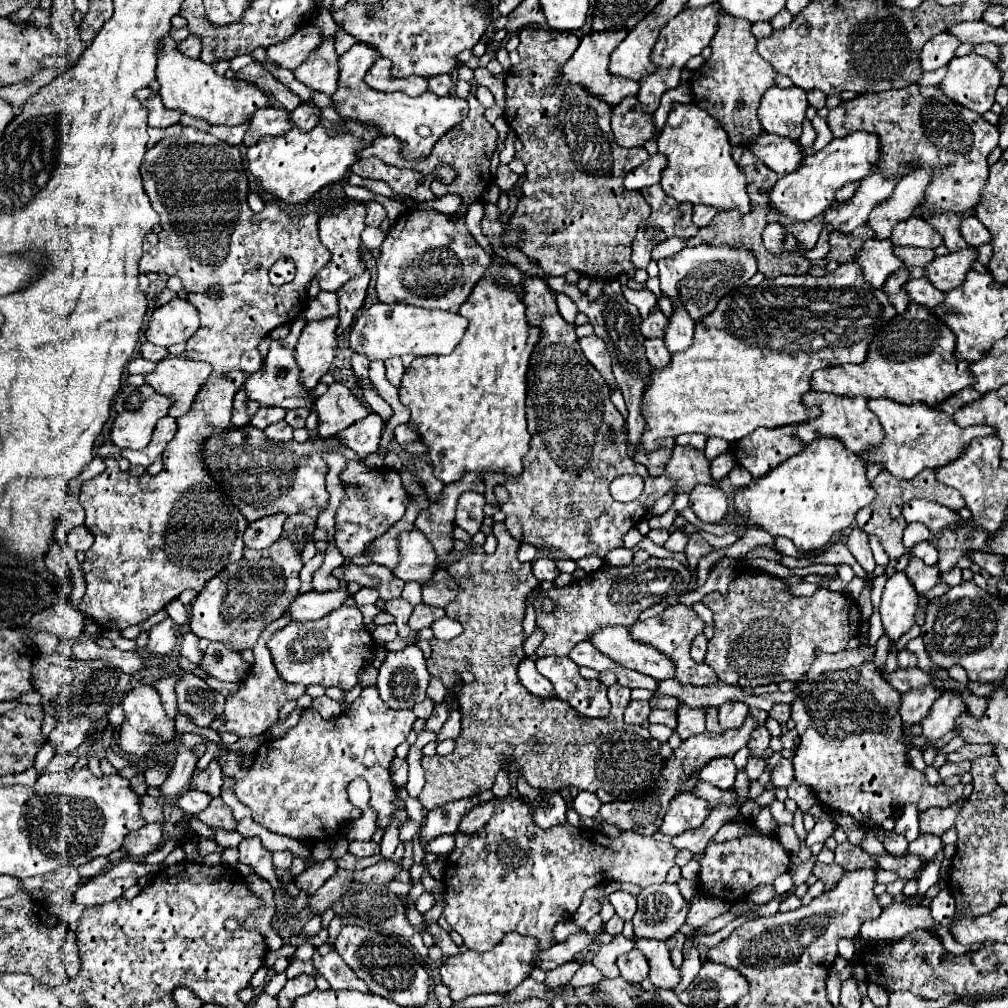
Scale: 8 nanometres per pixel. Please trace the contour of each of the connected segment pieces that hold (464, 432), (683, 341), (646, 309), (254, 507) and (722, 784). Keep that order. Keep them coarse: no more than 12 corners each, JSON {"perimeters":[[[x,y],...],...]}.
{"perimeters":[[[491,276],[399,400],[445,484],[519,476],[541,334]],[[673,306],[665,328],[671,354],[689,348],[695,322]],[[623,286],[627,301],[647,318],[657,304],[647,289],[633,290]],[[257,428],[205,442],[213,480],[249,522],[327,508],[337,440]],[[731,758],[713,760],[699,778],[731,790],[737,768]]]}

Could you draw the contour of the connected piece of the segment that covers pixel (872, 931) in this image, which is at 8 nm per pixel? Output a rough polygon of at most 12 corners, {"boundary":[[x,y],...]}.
{"boundary":[[889,904],[861,928],[869,944],[901,940],[915,930],[929,930],[947,952],[970,951],[937,924],[925,906]]}

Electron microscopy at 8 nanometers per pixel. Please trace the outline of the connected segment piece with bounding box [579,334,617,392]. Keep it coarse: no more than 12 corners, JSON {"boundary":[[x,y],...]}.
{"boundary":[[585,336],[585,358],[601,372],[609,390],[617,388],[611,356],[601,338]]}

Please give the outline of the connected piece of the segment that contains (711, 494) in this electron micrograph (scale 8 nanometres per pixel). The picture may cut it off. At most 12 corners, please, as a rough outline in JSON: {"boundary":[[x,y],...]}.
{"boundary":[[697,484],[689,506],[701,522],[717,524],[727,514],[719,488]]}

